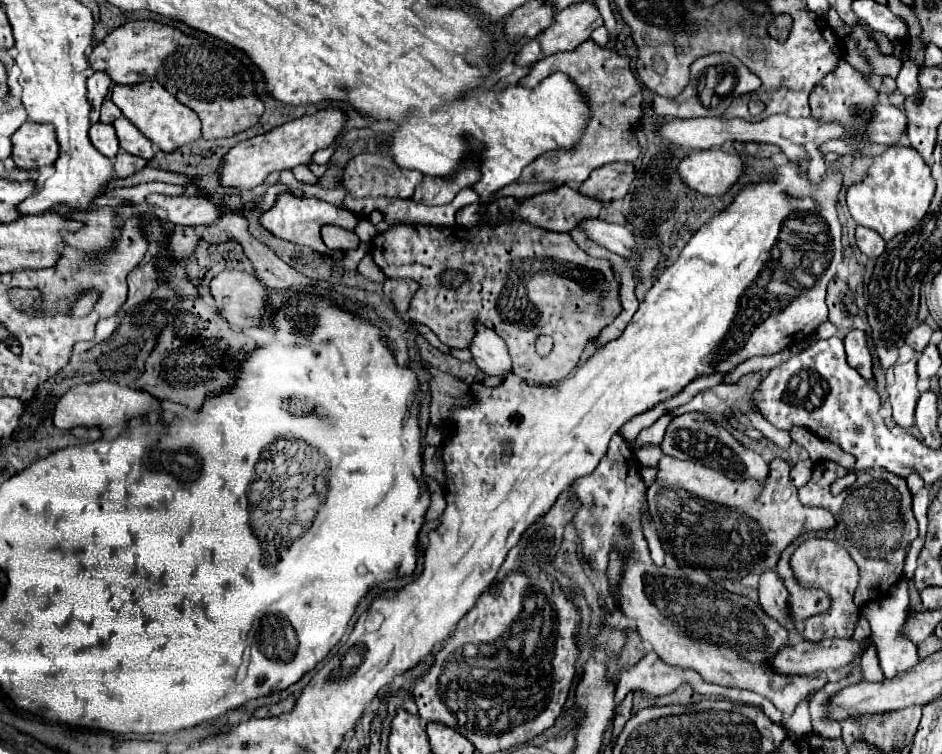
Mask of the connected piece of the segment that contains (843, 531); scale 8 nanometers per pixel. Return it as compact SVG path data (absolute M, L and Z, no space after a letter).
M833 461L817 463L811 481L799 489L799 499L807 507L823 507L823 509L831 511L837 521L835 527L829 531L803 533L795 543L791 543L783 551L783 555L777 563L777 571L785 579L785 587L791 587L791 585L795 585L793 583L795 573L789 567L789 559L801 541L805 541L809 537L825 537L825 539L843 543L843 547L847 547L847 551L851 551L851 557L855 559L859 573L861 573L859 587L855 591L855 605L863 607L869 601L877 601L877 599L885 597L889 593L889 589L903 579L903 563L905 563L907 551L911 549L911 543L919 535L917 521L911 511L913 495L907 489L905 479L901 479L897 475L865 475L865 473L857 473L857 481L853 487L849 487L847 491L841 491L839 495L833 495L831 493L833 469L839 469L845 473L845 469L833 465Z

